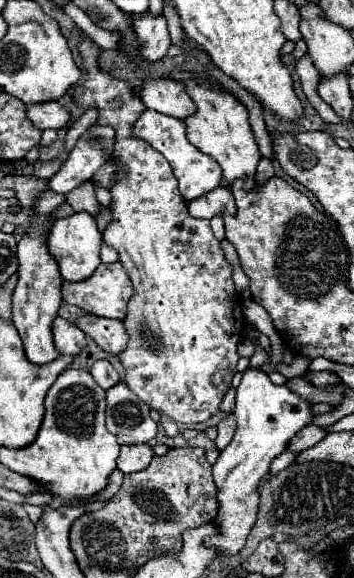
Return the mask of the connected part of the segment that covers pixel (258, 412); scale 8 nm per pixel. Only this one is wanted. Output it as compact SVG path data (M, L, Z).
M246 369L242 383L236 389L236 433L230 445L220 451L218 461L212 465L212 477L218 487L218 513L212 519L216 533L204 537L204 547L214 549L218 555L232 557L242 551L250 529L258 515L258 483L270 471L270 463L288 449L290 439L312 423L312 403L290 391L286 385L274 385L260 369Z

